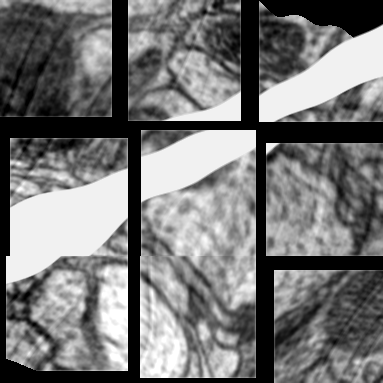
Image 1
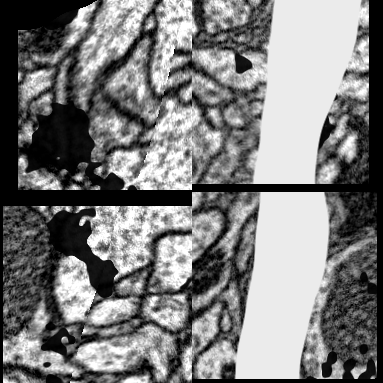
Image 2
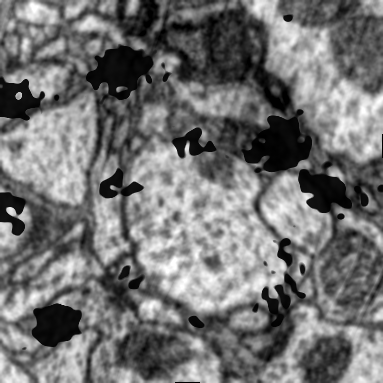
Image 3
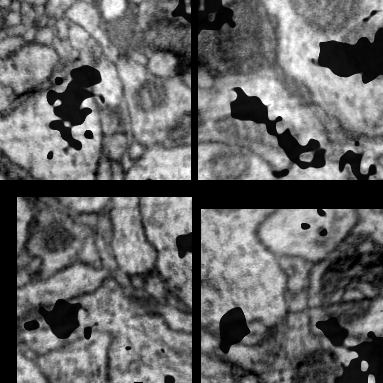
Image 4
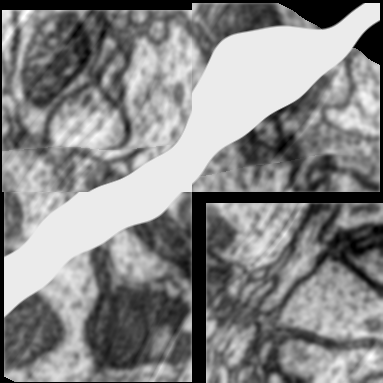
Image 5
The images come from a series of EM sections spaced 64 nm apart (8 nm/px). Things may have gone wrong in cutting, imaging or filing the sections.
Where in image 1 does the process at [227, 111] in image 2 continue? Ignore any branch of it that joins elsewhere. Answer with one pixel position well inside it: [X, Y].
[121, 240]

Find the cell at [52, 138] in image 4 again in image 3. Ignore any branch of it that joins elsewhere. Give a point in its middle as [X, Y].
[55, 149]

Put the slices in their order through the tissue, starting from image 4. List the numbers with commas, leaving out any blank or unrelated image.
4, 3, 5, 1, 2

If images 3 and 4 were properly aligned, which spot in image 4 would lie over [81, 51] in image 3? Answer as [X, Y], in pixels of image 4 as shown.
[70, 37]

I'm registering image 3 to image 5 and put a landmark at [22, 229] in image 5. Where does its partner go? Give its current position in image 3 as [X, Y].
[322, 44]

